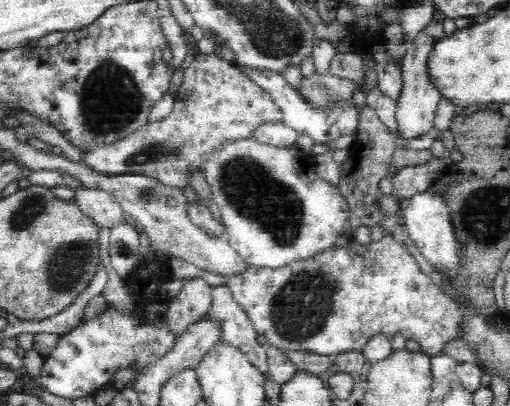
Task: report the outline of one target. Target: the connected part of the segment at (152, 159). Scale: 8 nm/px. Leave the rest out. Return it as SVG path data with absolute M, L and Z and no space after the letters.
M198 52L184 73L184 82L176 96L174 109L164 120L150 122L114 143L93 143L82 151L85 165L103 175L143 174L174 188L188 186L188 166L200 169L200 164L225 141L252 137L252 130L265 123L281 123L283 114L262 87L242 73L236 62L223 60L214 53Z

